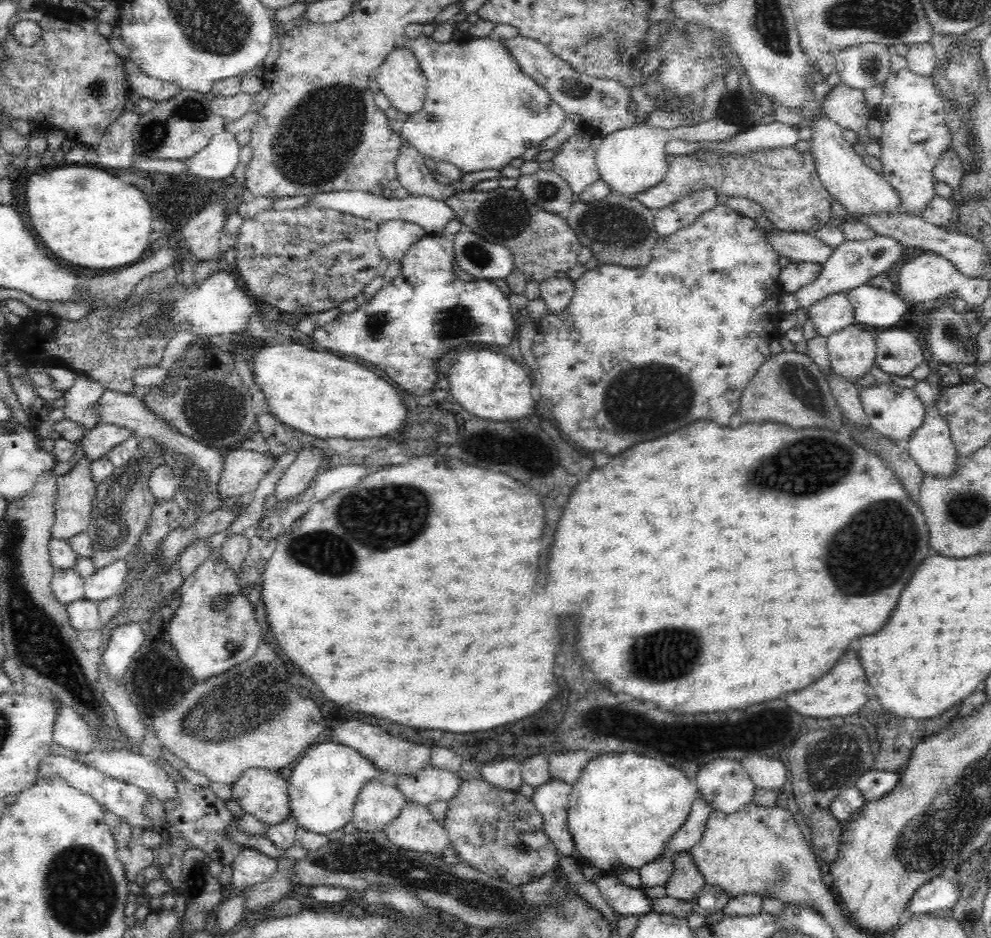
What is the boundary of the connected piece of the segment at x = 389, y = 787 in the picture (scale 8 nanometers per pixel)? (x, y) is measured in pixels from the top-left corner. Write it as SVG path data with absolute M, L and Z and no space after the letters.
M376 778L360 790L351 822L360 831L384 831L404 810L406 803L403 793L392 781Z

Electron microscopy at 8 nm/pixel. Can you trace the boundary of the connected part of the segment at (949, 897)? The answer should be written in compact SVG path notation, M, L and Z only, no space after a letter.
M931 878L925 882L915 894L912 894L908 902L907 910L904 912L906 919L911 919L917 915L930 915L938 911L952 909L956 900L960 898L958 885L950 880Z

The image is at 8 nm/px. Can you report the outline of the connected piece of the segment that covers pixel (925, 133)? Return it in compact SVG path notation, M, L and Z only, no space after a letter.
M908 67L892 71L882 89L881 104L871 112L873 118L882 122L882 133L877 138L881 146L881 156L878 159L880 173L899 194L901 208L908 213L919 215L932 196L935 196L932 166L936 164L936 158L939 158L940 154L950 149L948 142L951 142L951 134L944 116L942 99L939 97L933 77L914 74Z

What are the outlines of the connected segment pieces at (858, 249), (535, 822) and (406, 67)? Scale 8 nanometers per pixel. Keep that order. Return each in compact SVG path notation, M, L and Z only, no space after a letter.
M876 235L874 238L865 241L845 240L840 246L837 246L828 260L821 265L820 274L816 280L810 284L802 286L799 292L796 292L796 301L798 305L805 309L810 309L814 304L832 294L844 293L856 286L862 286L868 282L868 278L876 274L885 274L885 271L901 259L902 244L892 237L886 235Z
M472 776L461 782L459 790L447 803L448 811L443 828L447 832L450 847L456 851L458 860L514 885L525 885L538 880L546 872L558 867L561 855L545 834L542 816L536 811L530 797L525 798L516 791L499 790L488 782Z
M397 47L377 68L375 79L397 112L411 115L425 102L426 77L410 49Z

